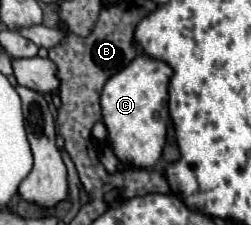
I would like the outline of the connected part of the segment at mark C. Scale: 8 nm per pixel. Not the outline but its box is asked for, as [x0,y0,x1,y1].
[101,53,173,167]

